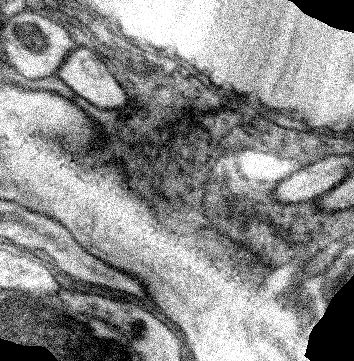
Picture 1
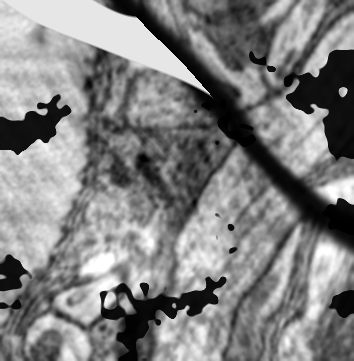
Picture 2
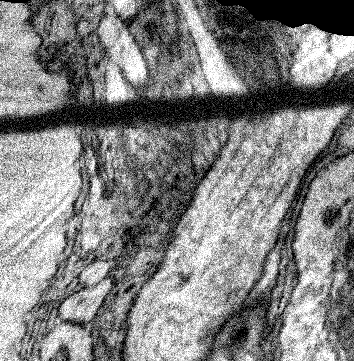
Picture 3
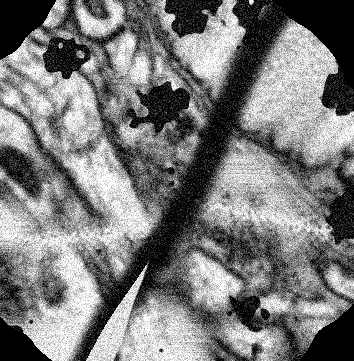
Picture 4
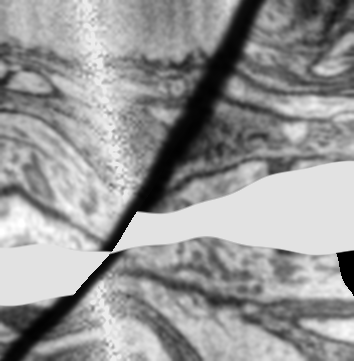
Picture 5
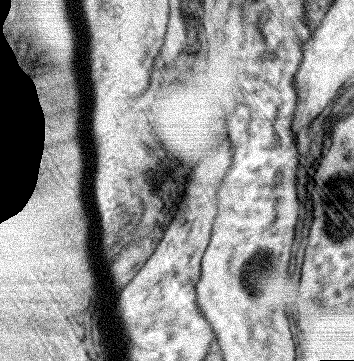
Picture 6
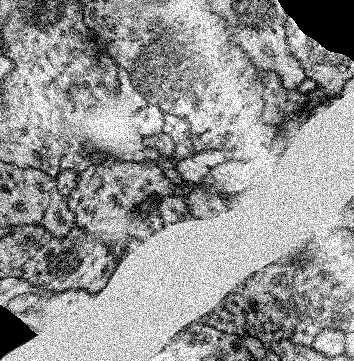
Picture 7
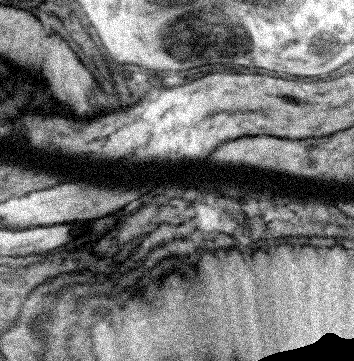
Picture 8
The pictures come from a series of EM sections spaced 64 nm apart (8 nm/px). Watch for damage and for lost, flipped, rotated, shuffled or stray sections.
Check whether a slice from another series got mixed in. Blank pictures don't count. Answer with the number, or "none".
7

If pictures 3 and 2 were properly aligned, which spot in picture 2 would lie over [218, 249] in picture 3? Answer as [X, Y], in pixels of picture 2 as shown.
[224, 245]

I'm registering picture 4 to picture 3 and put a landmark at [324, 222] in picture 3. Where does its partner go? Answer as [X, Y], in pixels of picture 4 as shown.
[61, 291]

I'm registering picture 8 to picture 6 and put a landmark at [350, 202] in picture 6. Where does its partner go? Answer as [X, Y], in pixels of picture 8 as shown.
[200, 32]

